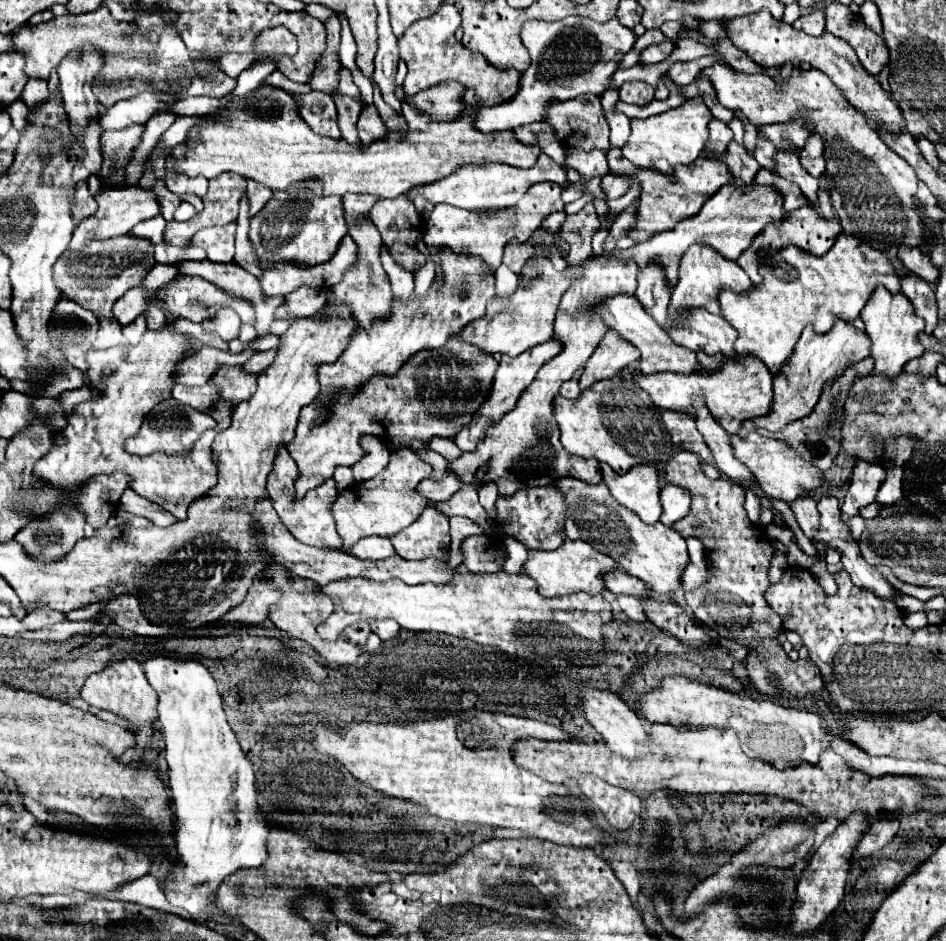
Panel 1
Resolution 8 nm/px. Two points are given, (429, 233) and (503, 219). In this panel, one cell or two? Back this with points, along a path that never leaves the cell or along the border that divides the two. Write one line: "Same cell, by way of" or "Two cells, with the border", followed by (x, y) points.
Same cell, by way of (486, 231)

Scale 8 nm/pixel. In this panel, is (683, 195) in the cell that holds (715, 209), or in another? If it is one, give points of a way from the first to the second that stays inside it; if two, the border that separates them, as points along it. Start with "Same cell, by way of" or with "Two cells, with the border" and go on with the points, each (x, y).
Two cells, with the border (679, 224), (689, 217), (694, 217), (703, 208), (703, 205), (712, 196), (715, 196), (715, 193), (719, 192), (719, 189), (729, 185)

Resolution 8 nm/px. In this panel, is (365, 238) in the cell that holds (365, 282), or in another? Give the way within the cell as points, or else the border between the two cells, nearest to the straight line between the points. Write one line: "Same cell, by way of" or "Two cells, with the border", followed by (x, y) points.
Same cell, by way of (363, 260)

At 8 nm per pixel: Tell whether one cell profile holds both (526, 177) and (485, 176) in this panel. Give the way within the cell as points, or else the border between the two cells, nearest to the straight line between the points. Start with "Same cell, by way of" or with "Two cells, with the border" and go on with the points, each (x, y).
Same cell, by way of (505, 181)

